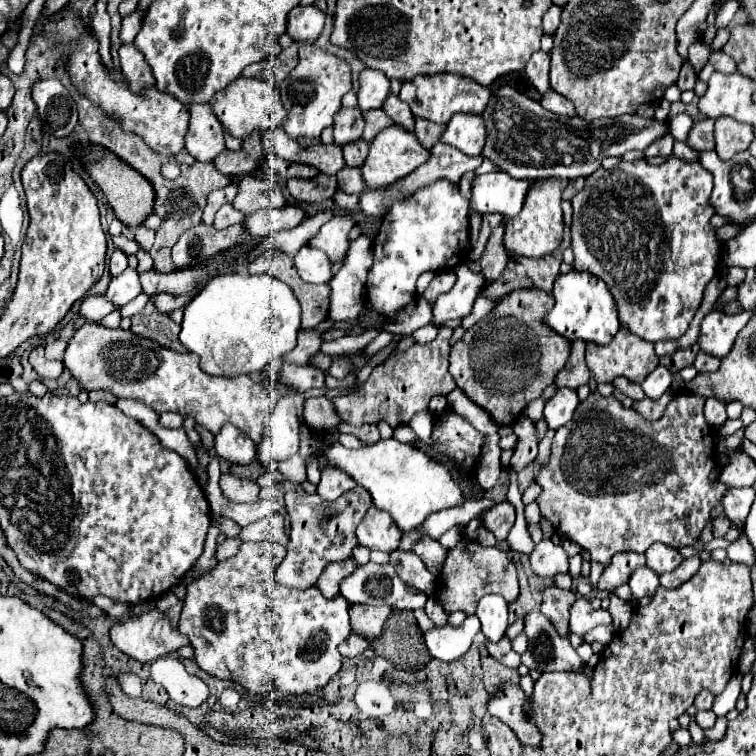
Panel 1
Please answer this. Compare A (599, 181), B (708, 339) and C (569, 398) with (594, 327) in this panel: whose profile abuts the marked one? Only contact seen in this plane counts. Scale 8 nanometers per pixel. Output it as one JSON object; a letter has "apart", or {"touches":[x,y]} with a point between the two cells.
{"A":{"touches":[607,291]},"B":"apart","C":"apart"}

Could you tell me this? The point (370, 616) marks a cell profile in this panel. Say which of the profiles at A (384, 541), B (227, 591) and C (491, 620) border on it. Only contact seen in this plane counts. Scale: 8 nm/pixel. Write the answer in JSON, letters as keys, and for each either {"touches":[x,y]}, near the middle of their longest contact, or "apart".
{"A":"apart","B":{"touches":[349,620]},"C":"apart"}

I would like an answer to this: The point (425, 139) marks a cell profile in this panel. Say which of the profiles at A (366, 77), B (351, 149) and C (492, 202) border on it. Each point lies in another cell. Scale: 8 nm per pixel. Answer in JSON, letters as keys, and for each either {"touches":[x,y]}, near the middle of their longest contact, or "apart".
{"A":"apart","B":"apart","C":"apart"}

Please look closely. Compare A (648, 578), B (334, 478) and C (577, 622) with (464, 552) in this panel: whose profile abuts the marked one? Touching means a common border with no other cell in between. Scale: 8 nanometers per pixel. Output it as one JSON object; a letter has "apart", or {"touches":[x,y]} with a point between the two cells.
{"A":"apart","B":"apart","C":"apart"}

